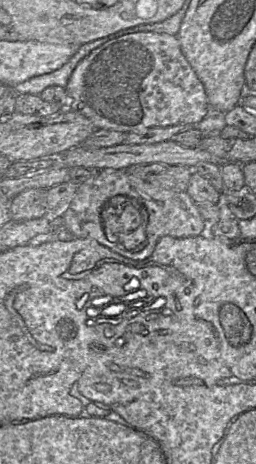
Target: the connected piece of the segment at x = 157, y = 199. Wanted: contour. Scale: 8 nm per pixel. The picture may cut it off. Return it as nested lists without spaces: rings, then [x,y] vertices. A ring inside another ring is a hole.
[[[122,169],[97,171],[90,179],[78,186],[74,198],[61,211],[61,215],[66,228],[75,238],[92,238],[108,249],[129,259],[131,252],[143,253],[145,258],[148,258],[153,253],[159,239],[163,236],[175,238],[194,237],[201,235],[205,230],[205,221],[198,210],[197,204],[187,191],[174,191],[154,186]],[[116,195],[124,195],[137,200],[148,212],[147,239],[141,250],[128,250],[121,243],[111,242],[103,229],[101,221],[102,209],[105,203]]]

